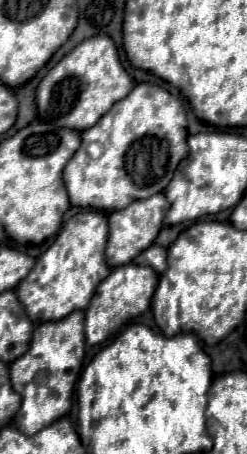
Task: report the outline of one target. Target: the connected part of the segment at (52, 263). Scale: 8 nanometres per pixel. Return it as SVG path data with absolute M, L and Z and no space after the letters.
M97 211L77 213L61 227L55 243L37 259L33 271L17 285L17 297L33 323L57 321L71 311L89 305L97 285L109 273L105 263L107 233L107 215Z

